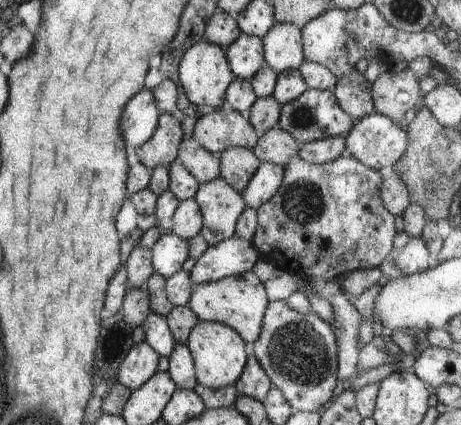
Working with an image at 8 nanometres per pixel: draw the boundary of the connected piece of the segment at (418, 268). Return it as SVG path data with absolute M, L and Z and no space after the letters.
M403 231L397 233L392 250L379 267L390 280L412 276L429 269L430 255L422 238L410 238Z

